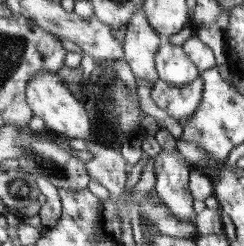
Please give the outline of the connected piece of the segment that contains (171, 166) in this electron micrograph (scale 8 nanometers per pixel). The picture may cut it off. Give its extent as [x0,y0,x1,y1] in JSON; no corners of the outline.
[154,128,194,220]

